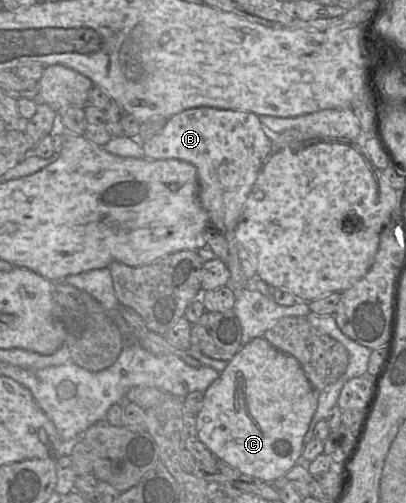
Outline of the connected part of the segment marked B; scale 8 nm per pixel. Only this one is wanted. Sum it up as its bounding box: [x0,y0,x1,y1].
[144,106,272,290]

